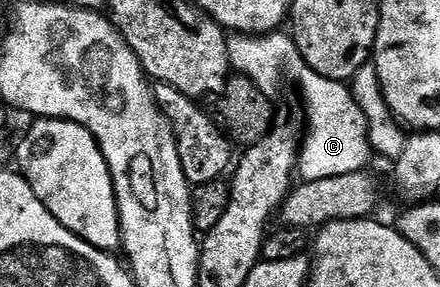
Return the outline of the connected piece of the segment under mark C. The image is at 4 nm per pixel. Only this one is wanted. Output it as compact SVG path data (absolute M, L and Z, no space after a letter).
M276 31L256 35L231 33L227 39L229 63L240 77L248 77L262 93L275 95L283 77L288 77L299 88L303 105L307 108L307 137L302 138L297 154L297 173L303 181L333 179L333 175L362 173L368 168L373 150L367 134L367 120L355 102L354 92L344 82L317 75L297 51L297 43L290 32Z

